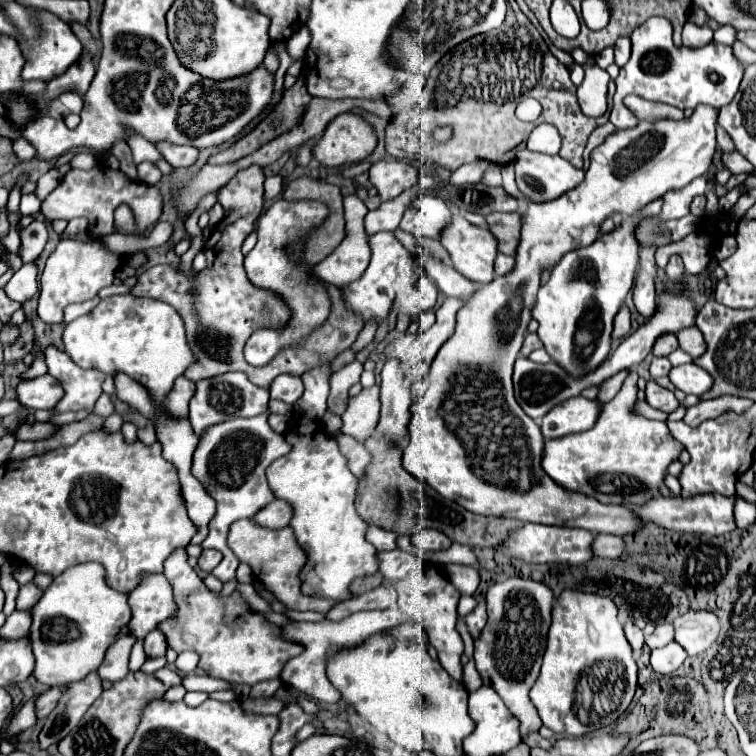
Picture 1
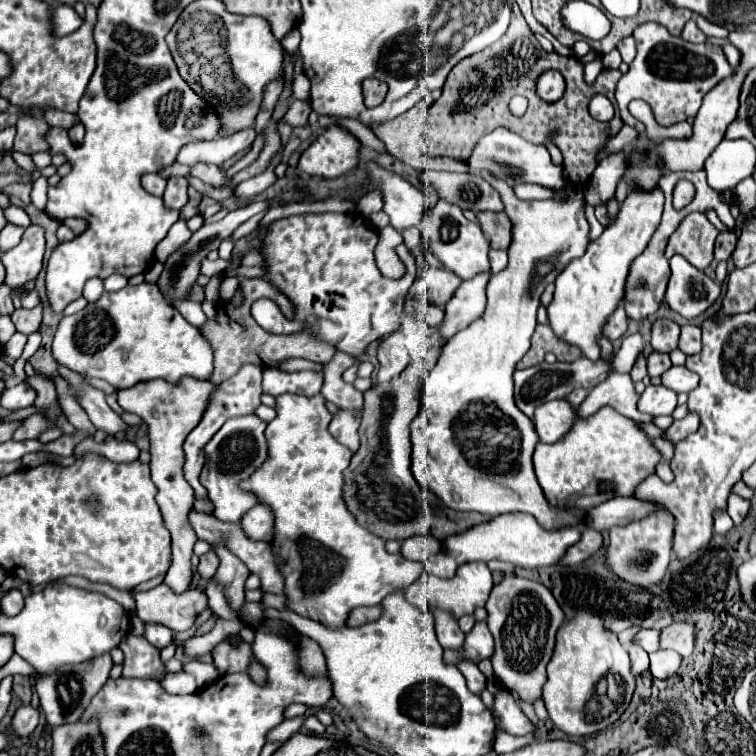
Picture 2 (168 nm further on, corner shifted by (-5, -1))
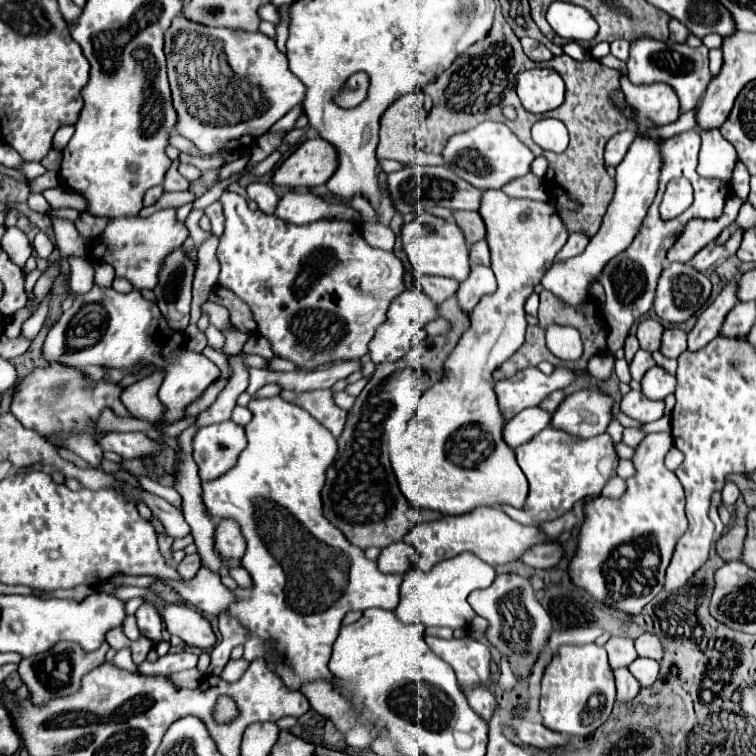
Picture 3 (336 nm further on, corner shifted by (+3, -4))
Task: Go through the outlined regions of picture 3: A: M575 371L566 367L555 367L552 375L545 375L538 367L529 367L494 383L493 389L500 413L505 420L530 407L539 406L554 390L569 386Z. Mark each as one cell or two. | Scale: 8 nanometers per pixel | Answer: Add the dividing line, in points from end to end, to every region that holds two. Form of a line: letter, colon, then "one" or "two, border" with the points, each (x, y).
A: one

